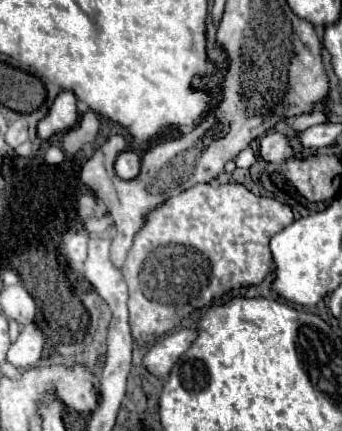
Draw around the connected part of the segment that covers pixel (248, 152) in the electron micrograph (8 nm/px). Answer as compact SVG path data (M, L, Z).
M245 148L245 150L241 150L241 152L237 154L235 162L237 162L239 168L251 168L251 166L255 164L255 152L253 152L253 148Z

